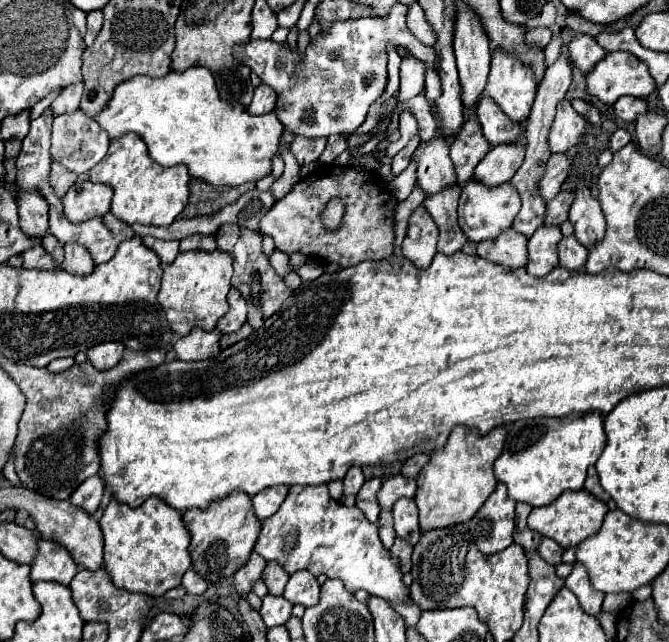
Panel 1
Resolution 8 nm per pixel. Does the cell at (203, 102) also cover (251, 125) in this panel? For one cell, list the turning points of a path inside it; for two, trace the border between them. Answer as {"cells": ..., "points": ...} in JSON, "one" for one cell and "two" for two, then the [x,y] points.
{"cells":"one","points":[[227,113]]}

